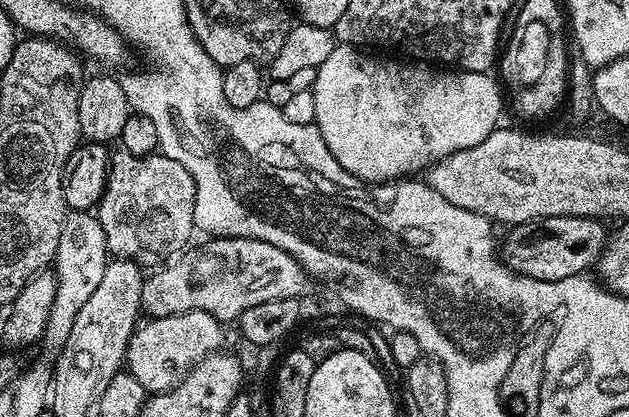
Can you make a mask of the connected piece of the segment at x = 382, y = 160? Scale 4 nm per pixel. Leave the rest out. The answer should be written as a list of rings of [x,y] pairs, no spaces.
[[[339,43],[333,53],[329,53],[329,57],[315,68],[315,86],[311,88],[315,106],[314,124],[321,137],[325,137],[329,153],[333,153],[341,166],[353,173],[353,177],[368,185],[378,185],[414,176],[447,155],[485,141],[485,137],[500,126],[503,95],[490,79],[490,74],[440,69],[423,61],[383,64],[371,55],[374,54]]]

